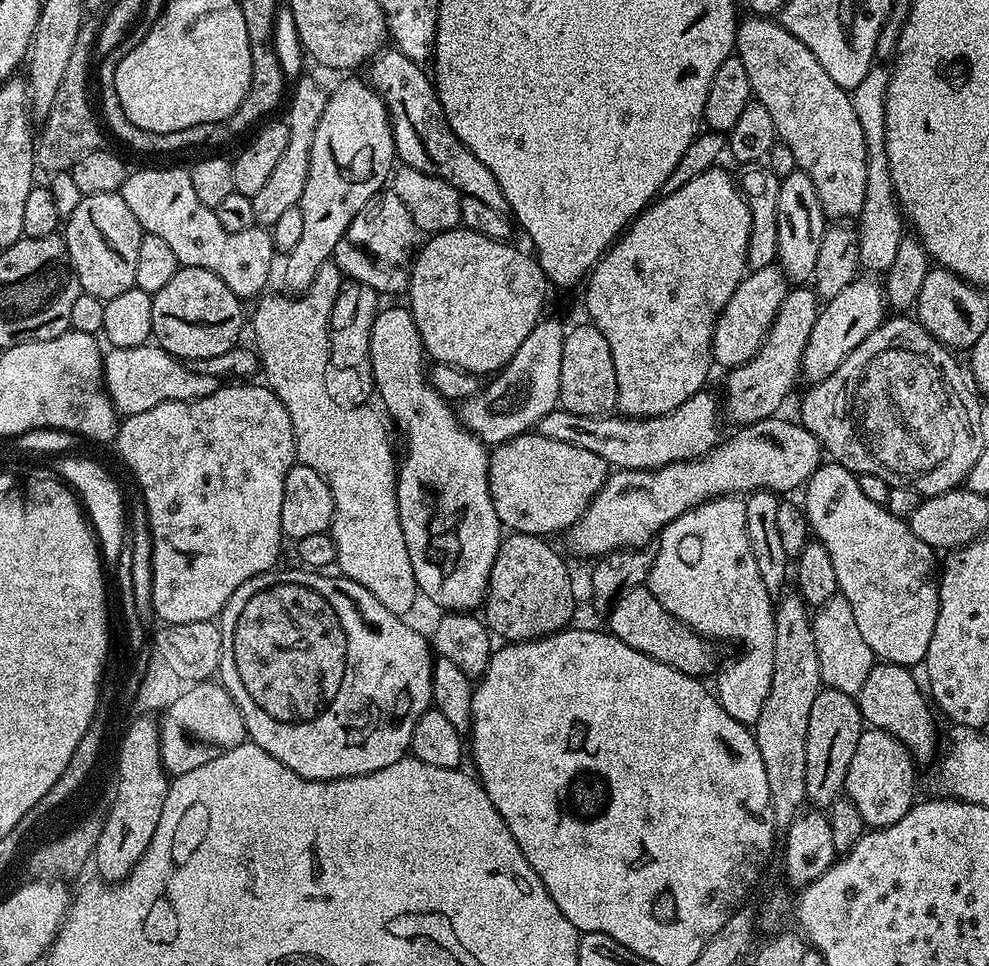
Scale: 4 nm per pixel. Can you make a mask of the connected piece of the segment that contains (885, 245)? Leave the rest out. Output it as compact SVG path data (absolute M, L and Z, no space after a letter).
M874 66L866 77L851 91L854 112L861 123L867 146L866 198L858 217L857 236L859 238L859 260L861 267L885 273L894 262L898 252L898 242L904 235L904 219L899 204L896 203L893 180L890 178L889 158L885 148L885 94L888 89L889 71Z

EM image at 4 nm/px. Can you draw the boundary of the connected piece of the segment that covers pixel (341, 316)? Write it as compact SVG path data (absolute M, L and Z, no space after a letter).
M355 282L340 290L331 310L331 354L328 363L326 390L338 406L359 408L367 405L375 393L373 364L370 362L370 330L380 309L380 294L372 287Z

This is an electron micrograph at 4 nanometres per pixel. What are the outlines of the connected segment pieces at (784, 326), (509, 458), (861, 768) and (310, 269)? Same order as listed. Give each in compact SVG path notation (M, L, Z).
M796 286L788 291L782 306L778 306L778 314L772 323L772 329L764 344L750 358L748 364L731 369L727 373L728 381L724 384L724 400L722 396L722 412L736 423L736 426L756 424L777 415L776 412L784 404L784 399L792 392L792 387L802 376L804 351L810 332L814 330L816 315L822 304L815 291L808 286Z
M539 434L515 436L504 444L497 444L488 457L488 481L494 510L501 525L512 532L521 532L531 536L551 537L551 532L567 533L584 516L584 511L592 505L592 499L602 490L608 481L610 465L598 454L582 450L578 446L569 446L567 442L554 442Z
M865 727L850 761L844 789L869 829L885 828L905 816L916 796L916 768L908 747L881 728Z
M344 80L336 89L331 89L326 110L322 110L322 118L314 130L314 146L310 146L310 174L306 174L306 190L302 190L298 205L302 210L302 238L298 246L283 257L284 284L288 287L285 289L292 294L305 292L310 282L314 282L314 274L333 259L342 234L346 234L350 222L354 222L354 214L358 214L358 210L362 210L362 206L366 206L366 202L370 202L370 198L389 183L398 164L398 145L394 142L388 107L371 84L360 80Z

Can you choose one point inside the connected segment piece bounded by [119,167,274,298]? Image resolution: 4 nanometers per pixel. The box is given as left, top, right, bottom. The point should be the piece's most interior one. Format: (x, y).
(163, 200)

